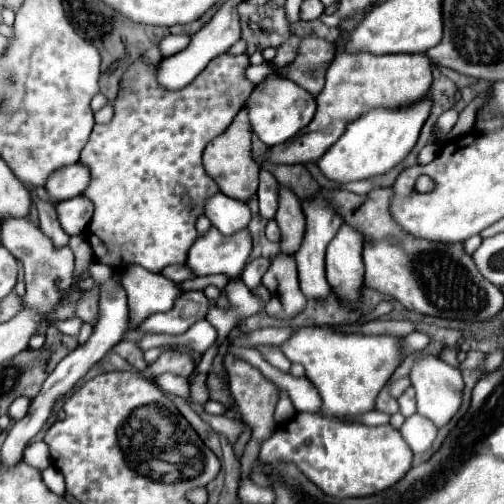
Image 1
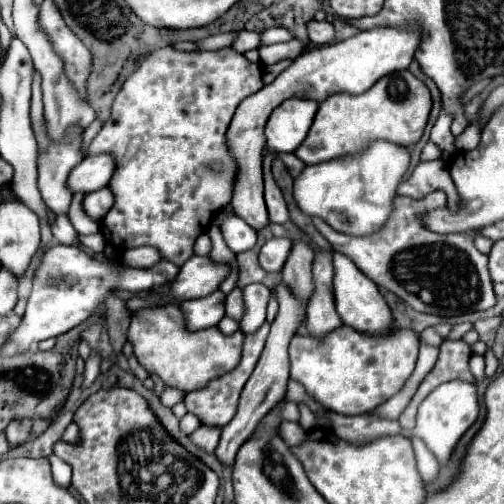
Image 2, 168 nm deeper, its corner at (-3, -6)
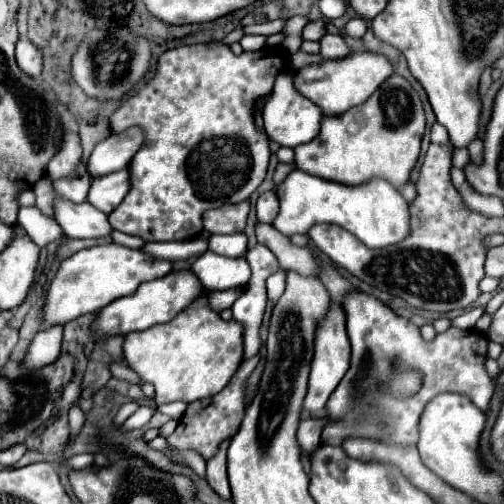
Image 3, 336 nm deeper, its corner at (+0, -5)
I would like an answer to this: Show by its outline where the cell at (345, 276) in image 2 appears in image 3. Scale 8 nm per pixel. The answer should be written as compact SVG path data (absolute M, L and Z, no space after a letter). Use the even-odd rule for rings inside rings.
M363 292L347 294L343 308L347 314L347 334L351 340L351 366L327 402L329 420L323 428L321 444L341 446L343 438L375 438L379 442L397 444L397 446L417 446L419 418L421 418L427 402L443 392L463 394L463 396L471 398L471 402L483 412L489 408L489 400L491 400L495 386L485 370L485 360L487 360L487 336L485 334L481 334L475 328L461 330L461 328L451 326L443 334L437 334L433 340L425 342L419 334L419 328L413 322L397 316L389 306L379 302L375 296L369 296ZM393 366L417 370L421 374L421 388L419 388L419 392L415 392L415 396L395 398L385 386L379 386L379 384L389 382Z

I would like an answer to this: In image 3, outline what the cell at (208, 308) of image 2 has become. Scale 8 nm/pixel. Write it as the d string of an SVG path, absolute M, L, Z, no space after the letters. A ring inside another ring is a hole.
M231 288L231 290L223 290L223 292L209 292L207 298L209 298L209 304L213 310L221 312L225 308L231 308L233 302L239 298L239 294L243 294L243 288Z

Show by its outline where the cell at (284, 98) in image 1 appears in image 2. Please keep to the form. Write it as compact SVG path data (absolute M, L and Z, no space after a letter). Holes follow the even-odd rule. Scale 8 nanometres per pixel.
M286 99L276 107L266 123L266 147L276 153L294 153L308 135L318 111L318 103L310 99Z

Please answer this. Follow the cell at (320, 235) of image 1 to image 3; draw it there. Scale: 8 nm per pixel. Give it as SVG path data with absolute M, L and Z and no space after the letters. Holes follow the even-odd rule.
M331 304L327 318L319 324L319 330L317 330L315 356L311 364L311 376L309 376L309 392L305 396L305 410L309 412L309 418L313 420L327 418L327 410L325 410L327 398L333 394L333 390L337 388L337 384L341 382L341 378L345 376L349 368L347 346L349 346L349 338L345 332L345 312L337 304Z

